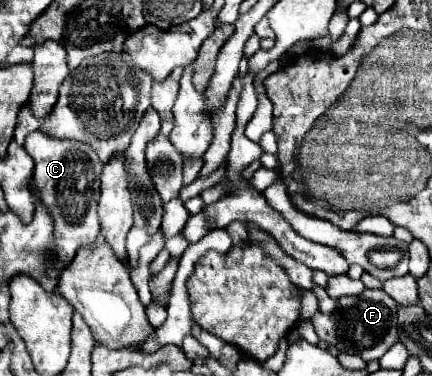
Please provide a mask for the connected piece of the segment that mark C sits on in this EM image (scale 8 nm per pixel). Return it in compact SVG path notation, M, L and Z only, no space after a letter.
M33 132L25 140L25 150L35 160L33 188L39 192L41 202L55 222L55 254L59 262L69 266L81 248L95 244L99 236L97 200L99 200L99 176L103 162L95 156L95 150L75 140L55 140L43 132Z

